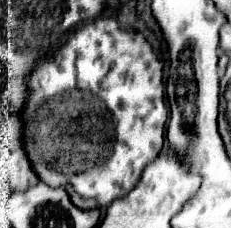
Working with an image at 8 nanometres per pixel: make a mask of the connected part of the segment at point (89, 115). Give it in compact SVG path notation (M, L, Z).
M112 16L96 18L94 22L80 24L76 30L72 30L66 38L66 42L38 66L34 72L34 78L30 78L30 88L34 88L34 96L30 96L30 106L26 108L26 148L32 160L34 170L38 172L40 180L44 180L50 186L65 186L73 204L80 209L108 207L116 200L128 194L138 180L138 174L160 154L164 148L164 134L166 134L166 122L168 122L168 108L166 108L166 96L164 96L164 82L162 82L162 62L156 58L152 46L144 40L142 34L136 34L132 30L122 30L118 20Z

